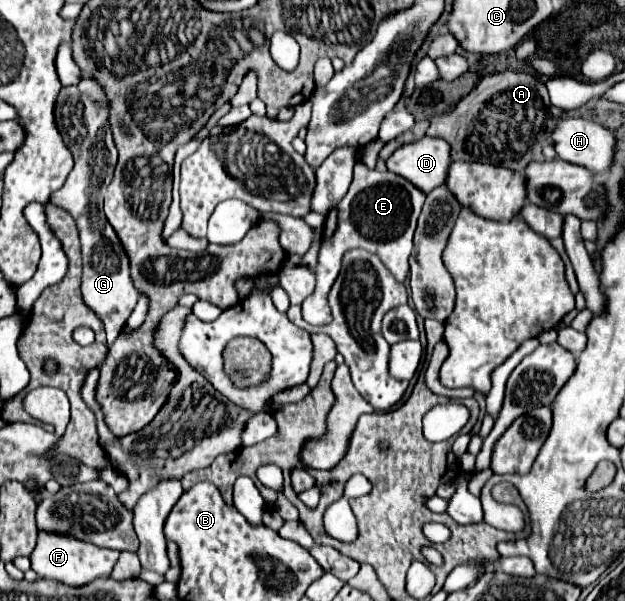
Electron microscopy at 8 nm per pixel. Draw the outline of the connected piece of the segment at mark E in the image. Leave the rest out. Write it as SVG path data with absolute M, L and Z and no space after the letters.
M361 161L355 165L355 177L353 177L353 183L351 183L347 195L339 201L339 205L335 209L331 209L327 213L327 219L325 219L323 243L321 243L319 259L317 259L317 285L315 285L313 295L309 295L302 304L302 316L307 323L323 326L332 321L333 317L328 304L329 289L333 287L333 281L339 275L341 257L349 249L365 249L365 251L375 253L385 263L385 267L395 275L397 281L405 281L405 277L409 273L407 259L409 259L411 247L413 247L413 231L415 231L415 225L417 225L417 217L421 213L423 201L425 201L425 195L413 183L409 183L407 179L403 179L403 177L391 173L391 171L381 173L381 171L375 171L375 169L367 169Z

